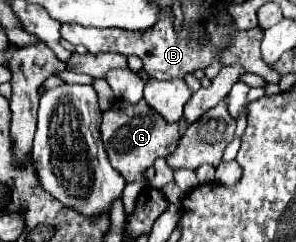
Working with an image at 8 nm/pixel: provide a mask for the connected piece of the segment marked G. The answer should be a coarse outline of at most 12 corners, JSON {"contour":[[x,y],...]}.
{"contour":[[145,100],[103,112],[101,138],[127,182],[179,144]]}

